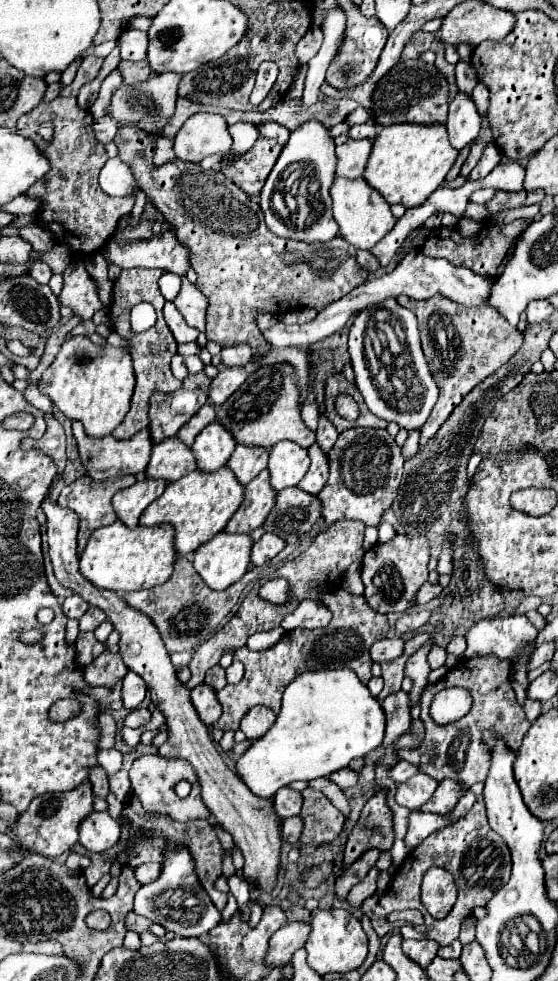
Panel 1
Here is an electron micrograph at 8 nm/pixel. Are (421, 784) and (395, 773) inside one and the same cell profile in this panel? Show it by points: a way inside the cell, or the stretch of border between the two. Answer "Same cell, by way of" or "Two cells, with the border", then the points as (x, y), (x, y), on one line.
Two cells, with the border (397, 783), (405, 782), (406, 780), (408, 780), (408, 778), (414, 776), (414, 774), (419, 773)

